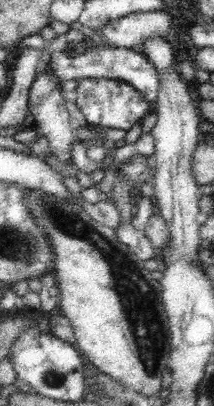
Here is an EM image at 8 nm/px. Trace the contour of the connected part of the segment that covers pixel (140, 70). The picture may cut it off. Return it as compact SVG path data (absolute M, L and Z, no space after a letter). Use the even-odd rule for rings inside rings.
M93 47L80 55L73 54L70 50L60 51L59 55L49 56L47 59L46 69L63 83L69 80L76 82L88 79L114 79L115 81L124 81L132 85L136 91L144 96L145 100L156 101L158 90L161 87L159 72L152 65L152 61L148 60L141 51L137 49L126 48L102 48Z

